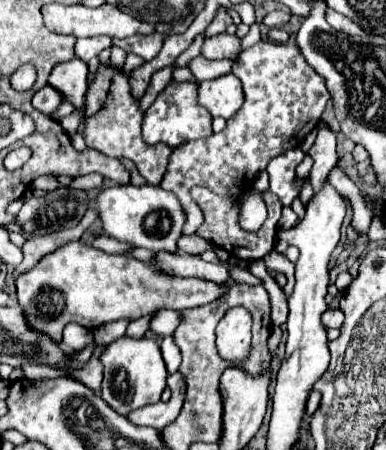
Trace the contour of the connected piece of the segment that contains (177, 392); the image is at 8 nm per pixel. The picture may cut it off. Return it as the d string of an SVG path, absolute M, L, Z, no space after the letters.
M180 372L172 374L170 380L174 380L174 392L168 402L156 402L152 406L140 408L136 412L130 412L126 418L136 426L150 426L156 430L162 430L162 426L168 426L174 420L174 416L178 416L178 410L182 408L184 390L186 390Z

